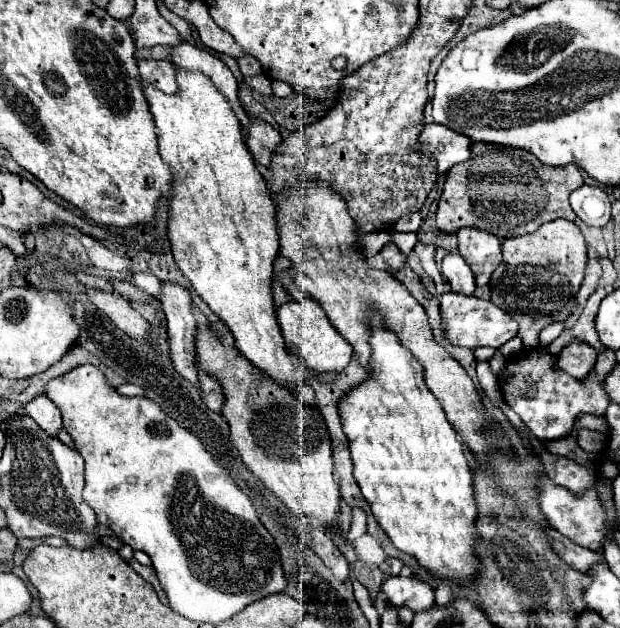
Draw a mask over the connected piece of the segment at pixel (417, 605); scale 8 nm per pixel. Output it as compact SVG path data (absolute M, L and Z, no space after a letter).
M389 576L383 582L381 592L387 604L397 608L409 606L413 612L427 610L435 604L433 588L417 576Z

